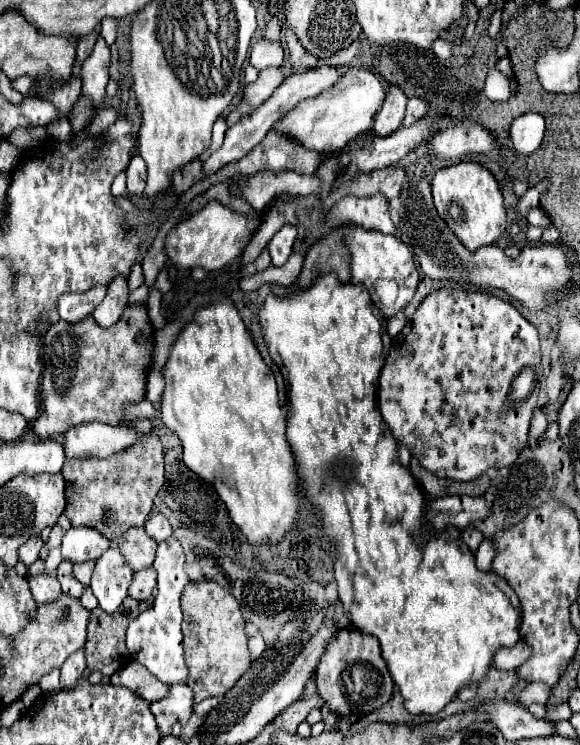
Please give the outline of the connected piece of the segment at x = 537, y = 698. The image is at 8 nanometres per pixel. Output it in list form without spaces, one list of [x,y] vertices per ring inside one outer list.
[[[528,684],[520,694],[518,694],[518,704],[520,706],[530,706],[530,704],[534,704],[534,702],[538,702],[538,704],[544,704],[546,700],[548,700],[548,696],[550,696],[550,690],[548,690],[548,686],[544,686],[544,684]]]

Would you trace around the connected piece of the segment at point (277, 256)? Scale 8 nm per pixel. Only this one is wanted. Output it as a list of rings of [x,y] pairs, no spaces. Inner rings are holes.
[[[292,224],[282,226],[274,234],[274,238],[268,242],[268,252],[274,266],[282,266],[288,260],[288,256],[292,254],[294,242],[296,242],[296,228]]]

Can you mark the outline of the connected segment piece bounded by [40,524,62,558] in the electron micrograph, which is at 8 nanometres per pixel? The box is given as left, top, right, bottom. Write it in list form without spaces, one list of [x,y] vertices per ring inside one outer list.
[[[56,524],[56,526],[52,526],[50,538],[48,538],[48,542],[44,544],[44,548],[42,548],[40,556],[44,558],[44,556],[46,556],[46,552],[50,552],[50,550],[52,550],[52,548],[56,548],[56,546],[60,546],[60,540],[62,540],[62,528]]]

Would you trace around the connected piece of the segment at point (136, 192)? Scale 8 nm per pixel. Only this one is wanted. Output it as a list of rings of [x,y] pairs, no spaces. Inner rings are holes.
[[[134,156],[126,168],[128,176],[128,194],[130,196],[140,196],[146,186],[146,164],[140,156]]]

